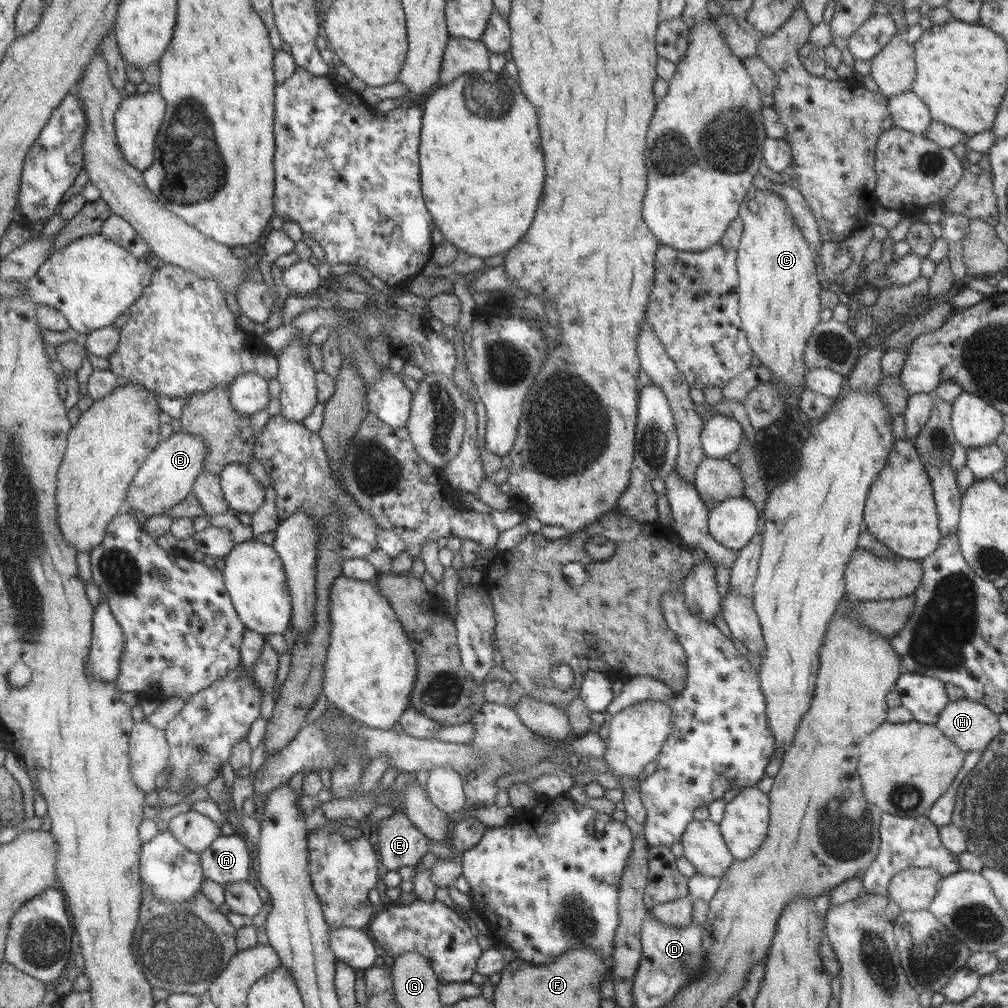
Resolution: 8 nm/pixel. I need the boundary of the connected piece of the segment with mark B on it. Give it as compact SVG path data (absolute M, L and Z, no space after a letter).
M183 430L172 433L166 440L161 439L134 474L124 498L123 510L130 514L139 510L145 517L167 513L192 492L193 483L202 471L206 450L208 446L201 438Z

